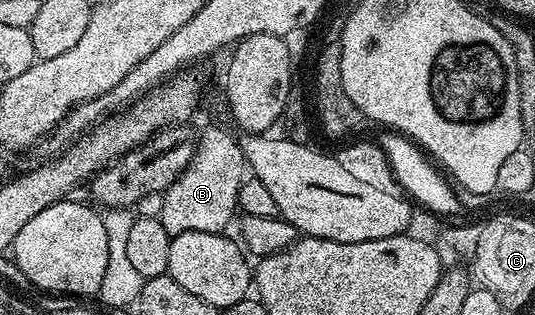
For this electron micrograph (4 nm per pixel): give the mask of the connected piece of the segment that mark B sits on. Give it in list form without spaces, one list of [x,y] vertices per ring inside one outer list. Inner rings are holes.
[[[219,126],[209,127],[194,143],[191,162],[162,193],[163,207],[158,219],[161,224],[165,224],[165,232],[172,236],[181,232],[224,233],[231,217],[232,222],[236,217],[239,189],[248,170],[240,139],[234,138],[229,131]]]

